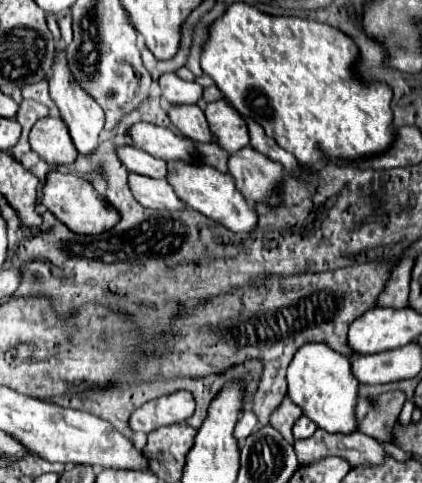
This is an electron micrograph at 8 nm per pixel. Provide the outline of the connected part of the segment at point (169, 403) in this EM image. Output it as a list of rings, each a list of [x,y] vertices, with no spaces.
[[[174,392],[170,396],[156,398],[146,402],[130,416],[130,430],[134,432],[152,432],[160,426],[182,424],[194,414],[194,398],[190,392]]]

